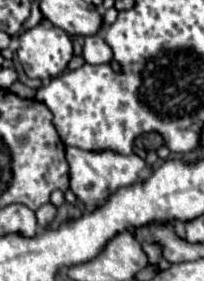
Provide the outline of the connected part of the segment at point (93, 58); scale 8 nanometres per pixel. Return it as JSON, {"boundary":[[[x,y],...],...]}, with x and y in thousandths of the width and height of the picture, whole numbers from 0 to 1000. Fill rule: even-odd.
{"boundary":[[[500,121],[431,128],[412,149],[412,206],[431,228],[520,228],[534,224],[564,256],[588,256],[588,231],[549,206],[549,178],[520,157]]]}

